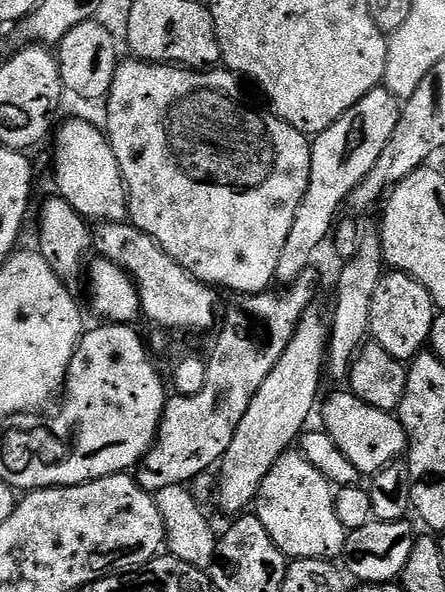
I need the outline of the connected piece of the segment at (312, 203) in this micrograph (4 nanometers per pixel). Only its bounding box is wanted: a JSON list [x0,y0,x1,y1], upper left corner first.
[277,87,402,286]

